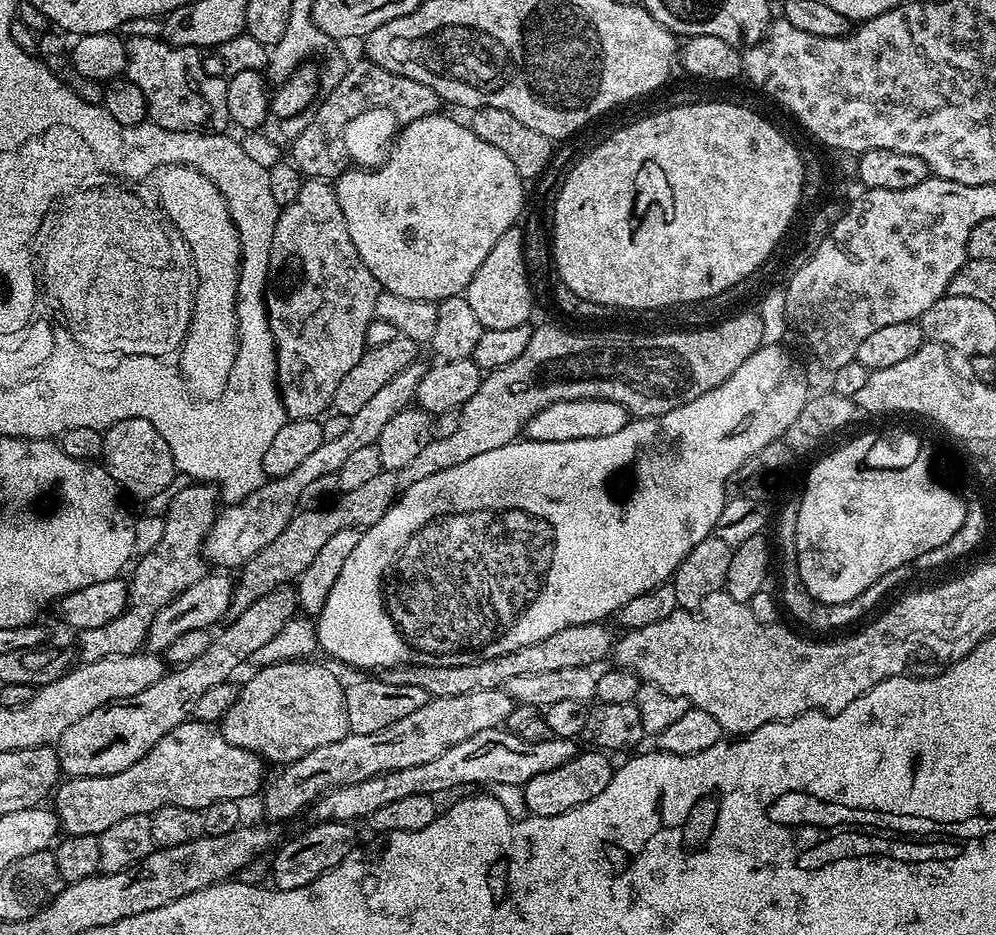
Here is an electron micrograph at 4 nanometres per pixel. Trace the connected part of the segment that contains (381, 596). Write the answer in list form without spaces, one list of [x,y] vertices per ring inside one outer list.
[[[765,343],[754,354],[750,354],[750,358],[746,358],[746,362],[742,362],[742,366],[738,366],[738,370],[734,370],[734,374],[730,374],[730,378],[726,378],[726,382],[722,382],[722,386],[718,386],[714,390],[710,390],[706,394],[702,394],[698,398],[694,398],[661,416],[629,419],[628,424],[622,426],[622,430],[618,430],[618,434],[609,434],[607,438],[582,438],[574,442],[534,442],[533,440],[523,442],[524,444],[513,442],[502,446],[498,450],[486,450],[486,454],[478,454],[478,458],[470,458],[470,462],[462,462],[459,466],[450,466],[450,470],[430,474],[430,478],[422,478],[422,482],[414,482],[414,486],[410,486],[403,492],[392,503],[390,510],[386,510],[386,514],[382,514],[382,518],[378,518],[378,522],[374,522],[369,528],[361,531],[358,546],[354,546],[350,558],[346,558],[346,563],[342,566],[342,574],[338,574],[338,582],[334,582],[334,586],[322,606],[320,615],[315,617],[319,651],[323,654],[325,652],[328,656],[333,656],[336,660],[341,660],[344,664],[349,664],[352,668],[380,668],[379,670],[387,670],[406,664],[434,666],[437,662],[442,666],[462,666],[463,664],[472,663],[477,658],[510,654],[522,646],[530,646],[530,642],[542,642],[546,638],[550,638],[550,634],[558,634],[558,630],[566,630],[575,624],[594,624],[607,621],[619,608],[626,606],[626,602],[630,602],[630,598],[642,594],[642,590],[650,590],[654,586],[671,581],[676,568],[682,562],[682,558],[686,558],[686,554],[690,554],[690,550],[694,550],[694,546],[698,546],[698,542],[702,542],[706,537],[713,535],[718,516],[722,514],[726,501],[724,480],[729,479],[731,481],[737,470],[742,466],[742,462],[746,462],[746,458],[750,458],[750,454],[758,454],[758,450],[762,450],[762,446],[770,446],[770,442],[781,439],[785,435],[783,432],[793,431],[796,428],[798,414],[802,414],[802,406],[806,406],[809,395],[808,380],[804,377],[803,370],[796,365],[795,358],[784,349],[784,346]]]

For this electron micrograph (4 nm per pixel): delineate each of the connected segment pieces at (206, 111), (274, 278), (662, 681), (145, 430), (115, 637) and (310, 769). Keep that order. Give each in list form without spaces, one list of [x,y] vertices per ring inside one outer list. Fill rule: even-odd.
[[[130,38],[124,40],[124,45],[126,46],[126,66],[128,67],[126,79],[134,82],[134,86],[138,86],[138,90],[142,90],[148,107],[148,120],[166,130],[174,130],[175,132],[203,129],[207,125],[204,123],[211,118],[212,111],[221,107],[222,88],[217,77],[206,74],[201,53],[194,48],[179,48],[169,44],[163,38],[159,40]]]
[[[315,178],[305,179],[298,190],[298,198],[294,202],[283,205],[280,217],[274,226],[274,242],[270,246],[270,266],[268,267],[268,288],[264,291],[264,309],[268,311],[268,329],[276,343],[276,383],[280,389],[280,400],[284,404],[285,413],[293,420],[310,420],[320,418],[332,408],[334,390],[338,390],[338,382],[346,378],[346,373],[357,364],[358,358],[366,351],[368,327],[376,320],[376,299],[381,291],[380,283],[366,270],[366,262],[354,250],[354,238],[350,238],[350,230],[346,230],[346,218],[342,214],[342,206],[338,206],[338,194],[329,181]]]
[[[721,590],[710,594],[710,598],[706,598],[704,608],[706,613],[708,612],[708,616],[700,616],[704,614],[697,614],[692,610],[677,610],[670,614],[670,618],[662,618],[662,622],[654,622],[654,626],[629,628],[623,633],[624,637],[621,640],[619,637],[613,643],[610,656],[615,667],[630,670],[636,676],[639,676],[643,683],[658,686],[662,690],[666,690],[666,694],[686,698],[691,707],[706,710],[706,714],[714,714],[714,718],[718,718],[718,722],[724,727],[725,733],[744,736],[747,732],[758,730],[758,726],[778,722],[779,720],[789,720],[795,716],[801,716],[804,712],[815,712],[817,710],[829,714],[840,712],[846,706],[850,706],[850,702],[854,702],[854,698],[858,698],[862,694],[866,694],[866,690],[878,686],[878,682],[889,680],[892,676],[901,675],[907,669],[904,667],[909,667],[910,664],[910,661],[908,661],[908,648],[912,648],[912,640],[916,640],[916,636],[924,636],[924,632],[928,632],[928,628],[944,628],[944,612],[920,612],[920,608],[916,608],[916,600],[924,600],[924,596],[916,596],[913,591],[909,591],[905,595],[905,600],[898,601],[889,612],[882,613],[873,624],[865,623],[863,625],[865,628],[861,632],[854,633],[853,636],[844,636],[841,640],[828,640],[832,638],[803,640],[802,637],[795,636],[790,629],[783,628],[783,623],[763,624],[758,622],[758,618],[754,618],[754,614],[749,610],[745,601],[730,598],[727,592]]]
[[[126,418],[106,429],[102,463],[108,469],[110,478],[114,478],[114,482],[136,500],[152,500],[164,491],[167,493],[173,487],[172,479],[178,476],[166,438],[162,438],[162,434],[158,434],[158,430],[146,422],[146,418]]]
[[[188,482],[185,488],[177,487],[171,493],[172,501],[168,504],[168,513],[163,513],[165,530],[162,540],[154,550],[141,555],[131,569],[132,580],[128,585],[128,606],[122,610],[114,622],[106,622],[98,630],[86,630],[79,633],[80,656],[83,663],[98,662],[98,658],[106,658],[114,654],[134,654],[145,647],[150,630],[150,622],[154,622],[154,614],[162,610],[186,586],[194,586],[206,574],[206,557],[203,553],[204,540],[216,520],[218,511],[218,489],[207,482]]]
[[[504,688],[490,690],[474,690],[470,694],[454,694],[450,698],[434,696],[429,698],[422,710],[414,710],[414,714],[394,722],[394,726],[386,726],[386,730],[374,730],[374,734],[349,734],[338,742],[330,742],[330,746],[318,746],[318,750],[310,750],[306,758],[298,758],[280,772],[263,789],[264,808],[268,811],[267,819],[272,822],[288,820],[299,814],[303,808],[311,809],[316,801],[334,788],[350,786],[354,782],[366,782],[370,778],[380,776],[383,772],[393,772],[406,766],[422,766],[422,762],[431,762],[438,754],[446,754],[450,746],[458,746],[458,742],[466,742],[466,738],[474,738],[482,730],[501,727],[512,713],[514,701]]]

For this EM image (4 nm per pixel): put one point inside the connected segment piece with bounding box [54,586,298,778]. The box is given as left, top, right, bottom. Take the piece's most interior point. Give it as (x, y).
(108, 739)

